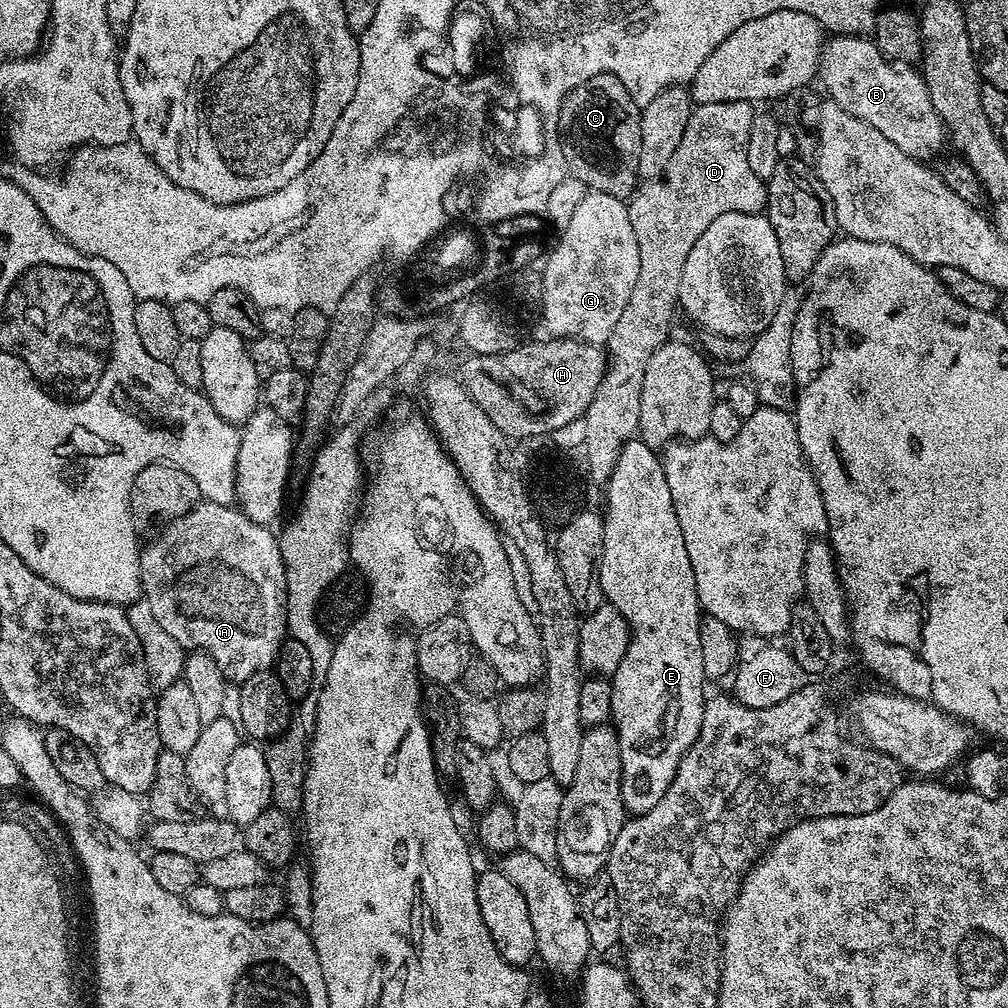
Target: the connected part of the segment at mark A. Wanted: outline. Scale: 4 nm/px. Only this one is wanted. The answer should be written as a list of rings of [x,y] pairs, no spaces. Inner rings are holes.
[[[201,502],[182,518],[170,522],[149,544],[143,545],[140,553],[140,591],[143,599],[150,602],[150,610],[154,610],[154,618],[162,625],[162,630],[174,638],[186,650],[195,650],[210,654],[214,662],[218,662],[218,670],[222,670],[225,681],[233,685],[243,684],[250,674],[269,671],[275,665],[276,655],[280,653],[280,646],[286,639],[288,630],[288,591],[286,590],[286,574],[282,562],[282,550],[277,533],[266,524],[250,522],[246,514],[241,512],[239,507],[231,504],[210,504]]]

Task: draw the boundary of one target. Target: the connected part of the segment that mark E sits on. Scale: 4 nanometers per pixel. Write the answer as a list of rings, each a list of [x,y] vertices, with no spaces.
[[[639,438],[629,440],[624,445],[622,454],[610,474],[606,491],[608,491],[608,509],[603,509],[602,512],[604,517],[604,549],[600,563],[600,581],[602,582],[605,601],[613,604],[618,610],[618,614],[622,614],[622,618],[626,618],[628,629],[632,632],[626,650],[626,658],[622,658],[618,670],[610,678],[612,682],[611,719],[614,721],[620,757],[622,758],[622,802],[629,813],[639,814],[654,810],[654,806],[658,806],[658,802],[662,802],[662,794],[666,794],[670,782],[674,782],[674,774],[678,770],[686,750],[690,750],[690,746],[698,738],[698,730],[702,730],[702,714],[706,699],[706,693],[704,693],[706,679],[703,672],[702,638],[700,637],[702,609],[694,582],[694,570],[690,566],[690,557],[686,555],[686,541],[682,538],[682,526],[678,524],[678,514],[674,512],[670,498],[670,482],[666,482],[664,465],[657,449],[651,448]]]

